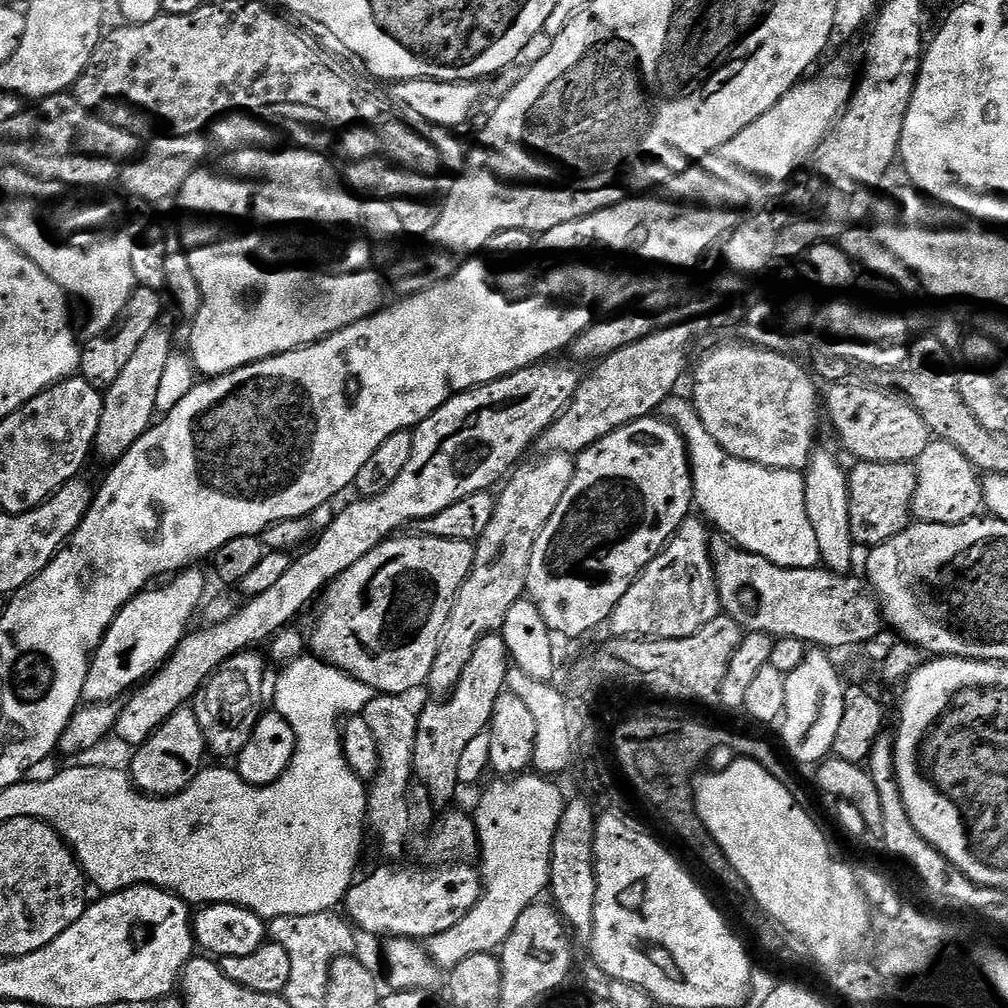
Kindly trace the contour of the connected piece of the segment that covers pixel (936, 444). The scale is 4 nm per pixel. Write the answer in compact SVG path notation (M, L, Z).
M929 439L926 450L916 461L916 489L912 495L912 515L922 524L957 524L975 520L984 508L981 473L968 461L966 454L950 442Z

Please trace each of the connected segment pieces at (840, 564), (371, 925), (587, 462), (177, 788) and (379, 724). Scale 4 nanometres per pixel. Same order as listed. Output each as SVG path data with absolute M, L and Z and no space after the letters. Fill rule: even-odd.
M820 446L808 459L808 466L803 469L802 475L806 494L806 514L810 517L810 526L818 538L818 550L823 567L830 572L851 573L854 545L850 534L848 472L840 469L834 453L827 452L823 446Z
M440 862L437 868L380 868L365 880L357 879L344 895L343 911L347 919L361 933L383 938L403 938L425 942L431 936L442 934L466 918L472 907L481 900L481 873L468 862Z
M653 414L643 416L641 420L630 422L594 442L594 446L587 448L580 453L576 460L576 473L570 482L566 494L562 494L562 502L558 502L558 510L550 514L550 522L538 534L538 542L534 542L534 554L530 554L530 574L528 575L528 586L526 589L527 599L538 606L542 618L546 622L549 632L557 631L574 637L587 637L587 632L592 632L600 623L607 621L611 617L614 606L630 590L630 586L644 573L644 567L650 563L660 551L667 546L669 538L682 526L682 522L687 520L694 508L694 497L692 495L692 465L688 463L688 446L684 443L682 434L667 420L659 415Z
M185 706L174 710L174 714L170 714L170 718L166 718L166 722L158 726L158 730L154 730L152 737L133 752L136 753L132 756L130 775L132 783L141 792L163 798L177 796L179 792L186 790L186 786L190 786L190 782L194 782L196 775L201 772L205 763L204 756L206 757L204 735L195 707Z
M387 694L373 695L372 701L364 707L362 713L366 726L370 726L370 734L374 734L374 742L378 746L380 769L376 777L370 781L368 793L367 827L380 839L384 852L388 856L400 856L404 852L404 843L412 832L412 804L408 801L408 791L414 781L414 746L416 745L417 709L407 704L404 696Z

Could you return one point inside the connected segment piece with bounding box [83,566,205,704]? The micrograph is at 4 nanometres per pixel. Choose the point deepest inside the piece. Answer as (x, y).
(144, 634)

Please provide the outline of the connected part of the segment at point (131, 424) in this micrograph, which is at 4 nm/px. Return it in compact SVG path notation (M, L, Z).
M164 326L152 328L150 334L142 338L142 343L135 348L134 355L126 362L126 367L103 393L102 418L98 422L94 445L95 459L105 460L105 465L108 466L115 464L128 453L130 446L134 446L134 442L138 442L138 438L142 438L142 434L146 434L152 427L158 416L158 385L173 351L172 336Z

